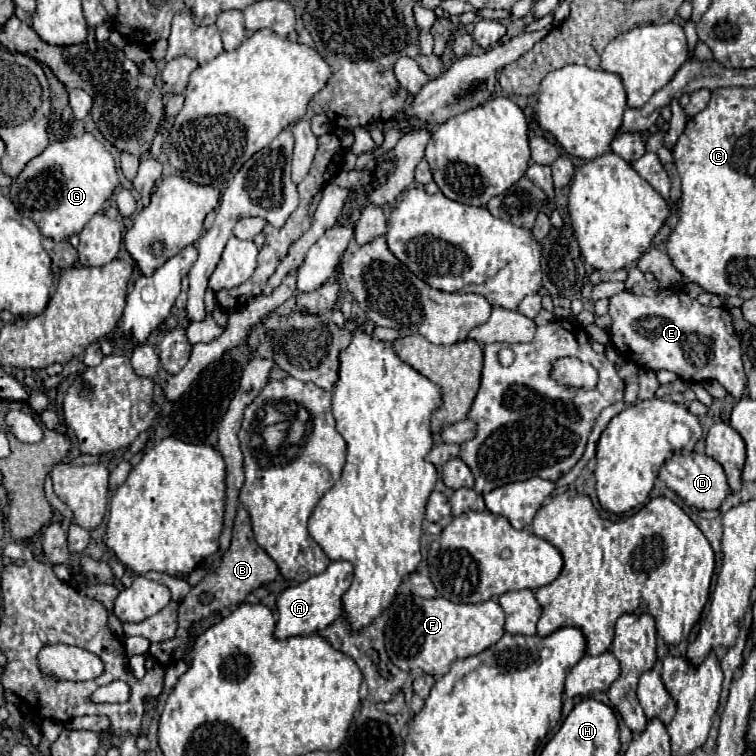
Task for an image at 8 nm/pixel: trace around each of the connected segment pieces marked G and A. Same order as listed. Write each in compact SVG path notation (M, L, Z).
M90 133L50 143L40 155L26 163L22 173L12 181L6 197L14 203L22 217L32 219L42 237L64 241L102 209L104 201L114 193L118 173L112 155Z
M332 561L328 569L320 575L310 577L308 581L288 587L276 599L278 621L276 621L276 639L286 639L294 635L310 635L328 625L332 625L342 615L342 595L352 583L352 563L350 561Z

